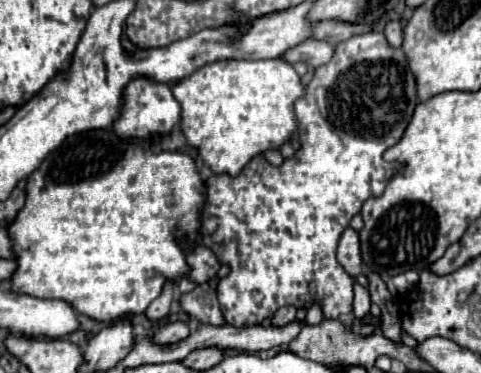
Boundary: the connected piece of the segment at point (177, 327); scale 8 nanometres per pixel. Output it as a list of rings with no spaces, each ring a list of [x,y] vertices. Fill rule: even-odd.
[[[173,322],[173,324],[165,324],[153,336],[153,344],[175,344],[179,340],[185,340],[187,336],[189,336],[189,326],[183,322]]]

